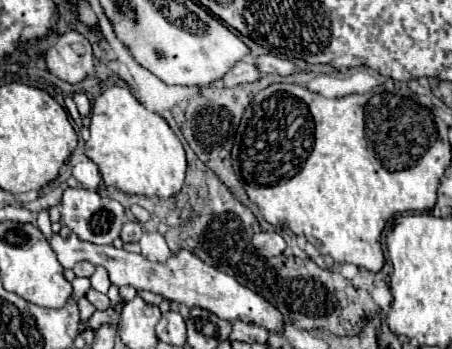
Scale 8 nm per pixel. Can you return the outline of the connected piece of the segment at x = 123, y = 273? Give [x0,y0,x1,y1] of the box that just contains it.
[50,234,286,332]

